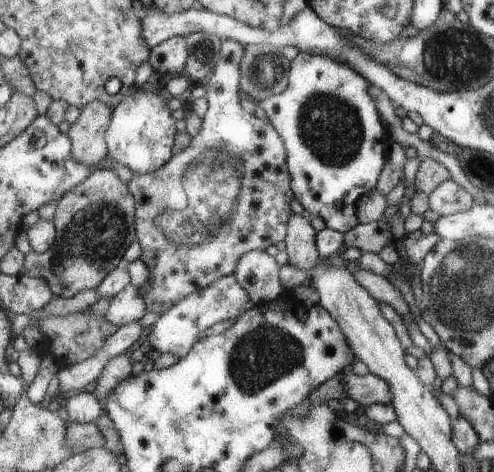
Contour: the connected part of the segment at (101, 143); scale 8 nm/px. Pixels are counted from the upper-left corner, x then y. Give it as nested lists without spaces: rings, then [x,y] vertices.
[[[94,101],[82,108],[81,115],[74,124],[70,125],[67,135],[72,141],[72,156],[82,164],[94,166],[107,155],[105,132],[112,119],[110,114],[113,114],[110,105],[104,104],[102,101]]]

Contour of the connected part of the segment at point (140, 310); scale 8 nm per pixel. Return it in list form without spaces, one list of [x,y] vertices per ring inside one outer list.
[[[130,283],[112,297],[108,310],[104,314],[112,324],[121,327],[132,321],[139,321],[146,312],[144,299],[137,288]]]

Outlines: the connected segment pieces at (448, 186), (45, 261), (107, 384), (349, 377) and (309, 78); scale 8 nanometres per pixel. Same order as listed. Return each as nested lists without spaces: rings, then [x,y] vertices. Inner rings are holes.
[[[454,178],[441,182],[429,194],[429,208],[441,217],[468,210],[474,204],[472,195],[456,183]]]
[[[101,168],[88,175],[70,192],[66,192],[57,202],[57,210],[52,219],[58,232],[56,240],[46,252],[38,254],[31,250],[27,253],[23,267],[26,270],[24,275],[43,278],[50,283],[56,296],[68,298],[82,289],[96,289],[118,266],[126,248],[136,240],[136,200],[128,184],[116,175],[114,168]]]
[[[127,350],[123,353],[118,353],[109,360],[108,364],[101,370],[98,384],[92,392],[95,397],[101,402],[105,401],[105,396],[119,383],[132,372],[132,353]]]
[[[342,370],[343,384],[347,391],[347,398],[354,399],[362,407],[370,406],[374,403],[392,404],[393,396],[390,385],[379,376],[368,373],[358,375],[352,370]]]
[[[300,51],[291,61],[286,90],[256,102],[266,113],[285,143],[286,162],[292,180],[293,193],[307,214],[318,214],[325,225],[344,234],[358,223],[356,203],[377,188],[384,164],[384,148],[392,142],[376,102],[368,94],[368,81],[347,65],[320,55]]]

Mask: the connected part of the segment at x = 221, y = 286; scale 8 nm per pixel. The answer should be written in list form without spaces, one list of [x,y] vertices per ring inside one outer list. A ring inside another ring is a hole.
[[[234,273],[223,276],[201,291],[180,299],[168,311],[163,312],[157,322],[150,326],[151,331],[146,332],[147,342],[153,346],[152,349],[161,353],[170,352],[181,359],[189,354],[194,344],[197,344],[200,333],[216,322],[238,318],[245,311],[245,304],[250,300],[249,293]]]

